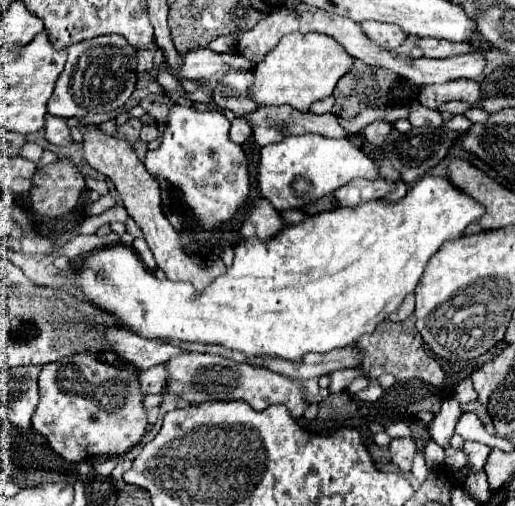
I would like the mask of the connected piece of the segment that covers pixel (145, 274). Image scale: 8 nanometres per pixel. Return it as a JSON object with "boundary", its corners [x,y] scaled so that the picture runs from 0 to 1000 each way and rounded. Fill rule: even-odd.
{"boundary":[[[823,348],[816,360],[808,360],[781,395],[773,399],[753,399],[753,395],[726,395],[726,399],[711,399],[703,407],[687,407],[687,411],[652,411],[652,415],[637,415],[637,419],[621,419],[614,427],[598,427],[590,431],[583,443],[567,443],[555,447],[548,458],[540,458],[536,466],[528,466],[524,474],[509,474],[509,470],[478,470],[466,474],[454,486],[454,514],[450,522],[439,530],[439,538],[423,549],[416,549],[384,585],[377,565],[369,565],[369,557],[338,557],[326,549],[307,553],[299,545],[299,538],[291,538],[276,514],[268,510],[268,502],[241,482],[217,482],[206,490],[190,490],[183,498],[175,498],[163,514],[155,530],[144,534],[124,534],[113,538],[109,549],[120,549],[132,561],[144,561],[148,569],[155,569],[155,577],[163,581],[163,589],[186,605],[198,617],[210,617],[214,625],[221,625],[229,632],[233,644],[241,644],[245,652],[252,652],[256,660],[272,660],[276,668],[315,668],[315,672],[350,672],[350,676],[384,676],[384,680],[423,680],[435,684],[443,692],[458,692],[470,696],[478,708],[485,704],[528,704],[528,708],[548,708],[548,711],[563,711],[563,715],[583,715],[583,708],[590,708],[590,700],[598,696],[617,696],[617,700],[633,700],[641,692],[652,688],[672,688],[672,684],[687,684],[707,660],[718,660],[738,636],[746,636],[757,617],[765,617],[781,593],[788,589],[788,581],[800,581],[812,553],[819,549],[831,514],[850,498],[850,490],[858,486],[858,478],[889,470],[901,451],[917,439],[924,439],[928,431],[936,431],[944,419],[944,411],[913,391],[905,379],[893,379],[866,348]]]}

